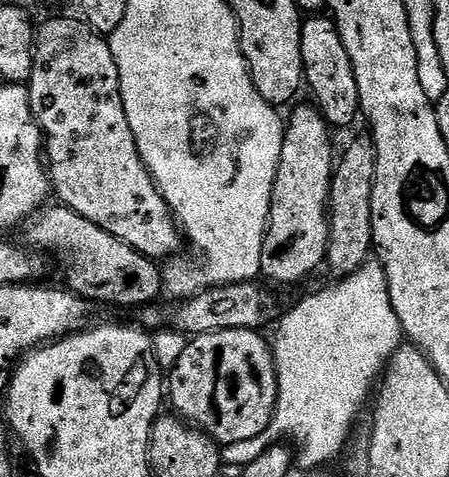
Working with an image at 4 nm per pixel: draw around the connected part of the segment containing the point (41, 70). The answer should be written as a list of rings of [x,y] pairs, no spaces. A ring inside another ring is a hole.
[[[54,18],[37,27],[34,35],[34,63],[28,83],[30,108],[44,139],[44,161],[57,201],[92,224],[104,228],[116,240],[128,244],[146,258],[170,258],[181,246],[184,235],[174,221],[170,205],[138,155],[136,140],[124,112],[120,72],[109,41],[74,18]]]

